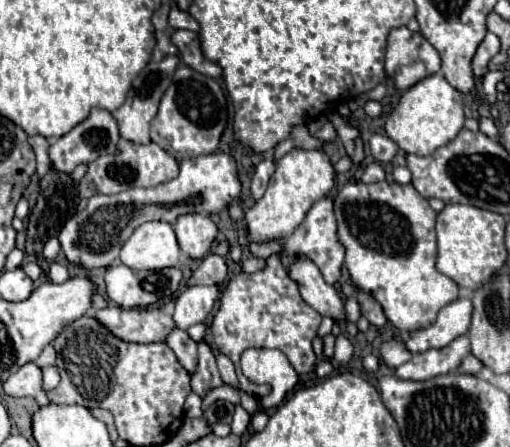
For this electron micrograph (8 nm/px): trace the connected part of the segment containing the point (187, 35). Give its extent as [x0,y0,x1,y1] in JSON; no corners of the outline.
[172,30,222,78]

